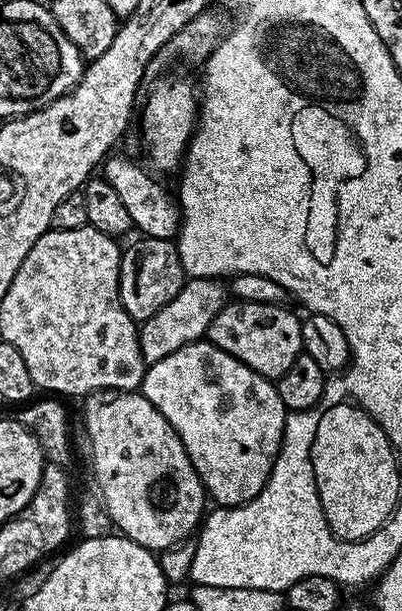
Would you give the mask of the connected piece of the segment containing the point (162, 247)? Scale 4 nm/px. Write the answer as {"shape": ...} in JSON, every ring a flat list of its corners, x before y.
{"shape":[[138,237,138,240,122,251,120,265,120,301,124,309,135,320,141,321,152,317,159,309,164,309,176,293,185,285,188,276,182,268,178,245,174,239,147,239]]}

